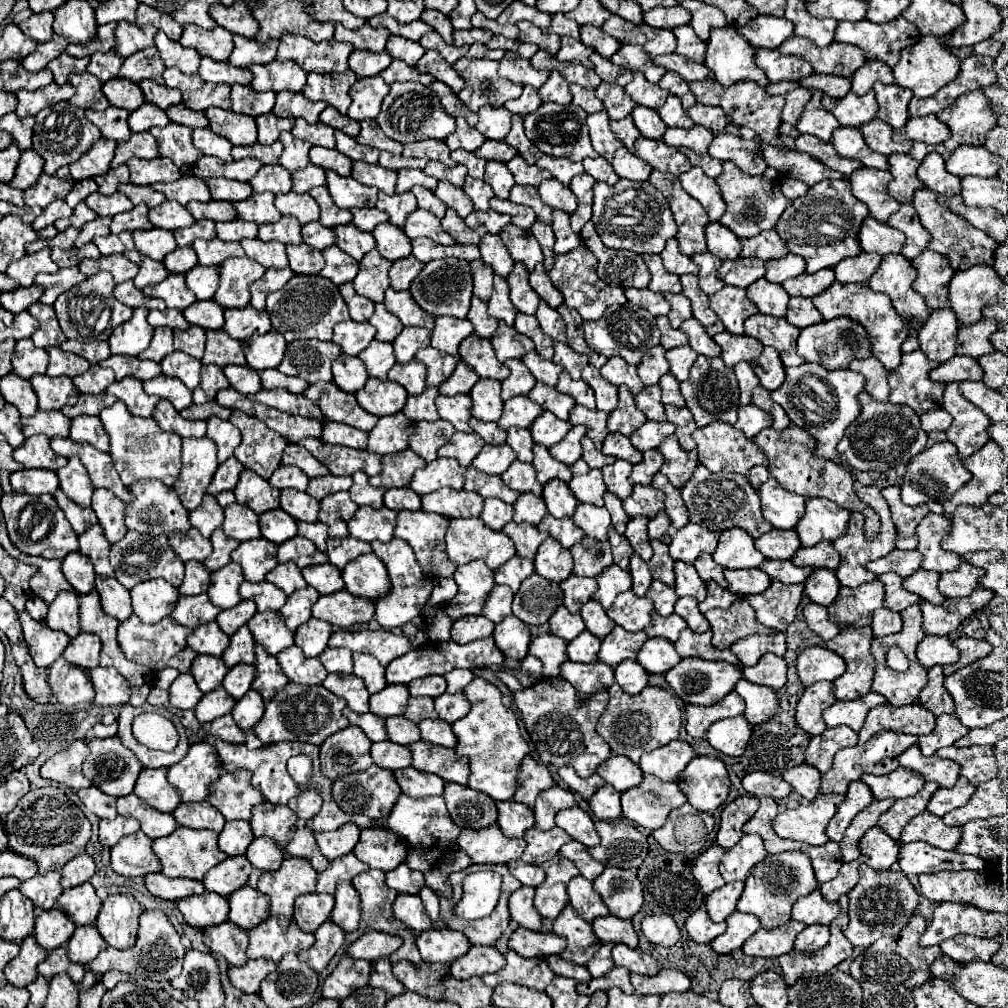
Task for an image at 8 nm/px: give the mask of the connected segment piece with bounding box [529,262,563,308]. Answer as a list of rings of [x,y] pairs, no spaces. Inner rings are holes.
[[[539,262],[539,264],[535,266],[535,270],[531,272],[529,284],[531,284],[531,288],[533,288],[551,308],[557,308],[557,306],[563,304],[563,296],[561,296],[561,292],[551,284],[551,280],[549,280],[545,268],[543,268],[543,262]]]

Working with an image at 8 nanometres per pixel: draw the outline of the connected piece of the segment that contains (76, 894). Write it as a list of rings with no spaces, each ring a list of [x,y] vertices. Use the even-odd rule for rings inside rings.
[[[85,882],[81,886],[63,890],[59,900],[55,902],[55,908],[65,912],[77,926],[95,924],[95,918],[101,910],[101,900],[95,894],[91,882]]]

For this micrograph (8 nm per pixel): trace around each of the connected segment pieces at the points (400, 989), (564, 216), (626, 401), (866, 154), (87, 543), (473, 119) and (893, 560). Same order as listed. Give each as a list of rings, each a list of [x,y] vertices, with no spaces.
[[[381,958],[377,962],[373,962],[373,970],[371,970],[371,980],[369,980],[371,986],[375,988],[383,988],[387,992],[387,996],[399,996],[405,992],[405,986],[393,976],[391,972],[391,962],[389,958]]]
[[[553,210],[553,232],[555,232],[555,254],[563,254],[569,252],[577,246],[583,244],[581,236],[575,234],[569,226],[569,214],[561,212],[561,210]]]
[[[619,386],[619,406],[609,414],[609,420],[607,420],[609,432],[619,432],[623,436],[631,436],[645,422],[647,422],[647,418],[637,408],[635,396],[629,392],[629,388]]]
[[[839,126],[839,128],[833,132],[831,144],[833,144],[833,148],[835,148],[843,158],[855,158],[855,160],[859,160],[863,166],[871,166],[871,168],[877,168],[877,170],[887,170],[887,168],[889,168],[887,156],[873,152],[873,150],[865,144],[865,140],[863,140],[859,128]]]
[[[99,524],[87,528],[79,536],[79,550],[93,562],[95,572],[99,576],[115,576],[115,572],[109,564],[109,548],[111,548],[111,544],[105,540]]]
[[[435,80],[435,82],[431,84],[431,88],[433,88],[433,92],[439,96],[443,110],[445,110],[449,116],[463,116],[469,126],[475,126],[475,124],[477,124],[477,114],[475,114],[475,112],[471,114],[469,108],[465,108],[465,106],[461,104],[461,100],[457,100],[457,94],[455,94],[447,84],[441,84],[441,82]]]
[[[895,548],[893,552],[889,552],[889,556],[877,560],[877,562],[869,562],[867,568],[871,572],[875,572],[877,576],[885,574],[885,572],[895,572],[895,574],[907,578],[921,568],[921,562],[923,562],[923,556],[917,550],[897,550]]]

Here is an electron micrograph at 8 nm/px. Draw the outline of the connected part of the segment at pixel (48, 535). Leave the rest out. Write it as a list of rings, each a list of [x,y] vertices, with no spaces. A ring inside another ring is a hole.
[[[9,492],[1,496],[1,510],[5,516],[9,538],[23,554],[61,560],[69,552],[77,550],[77,534],[73,532],[71,524],[63,516],[63,510],[57,506],[53,494],[31,496],[31,494]]]

